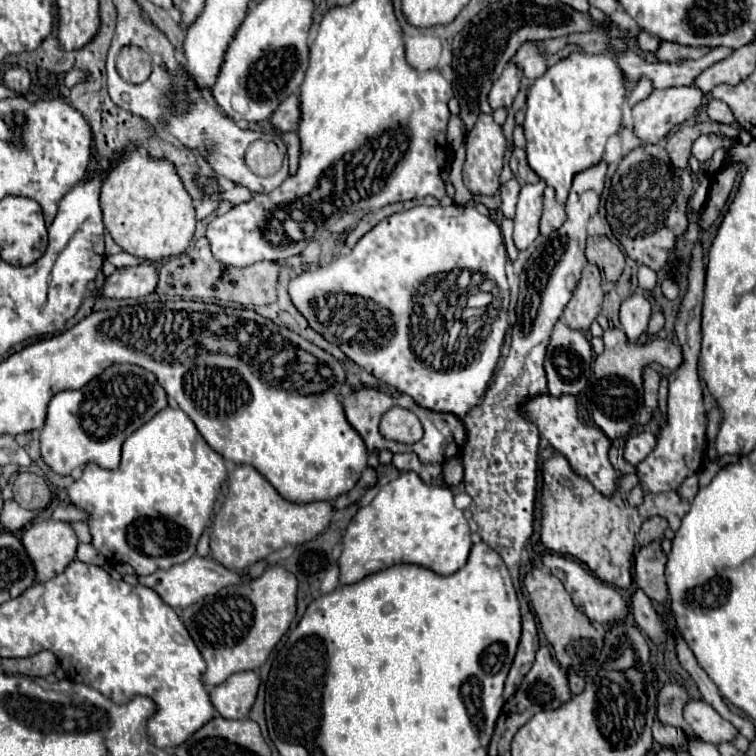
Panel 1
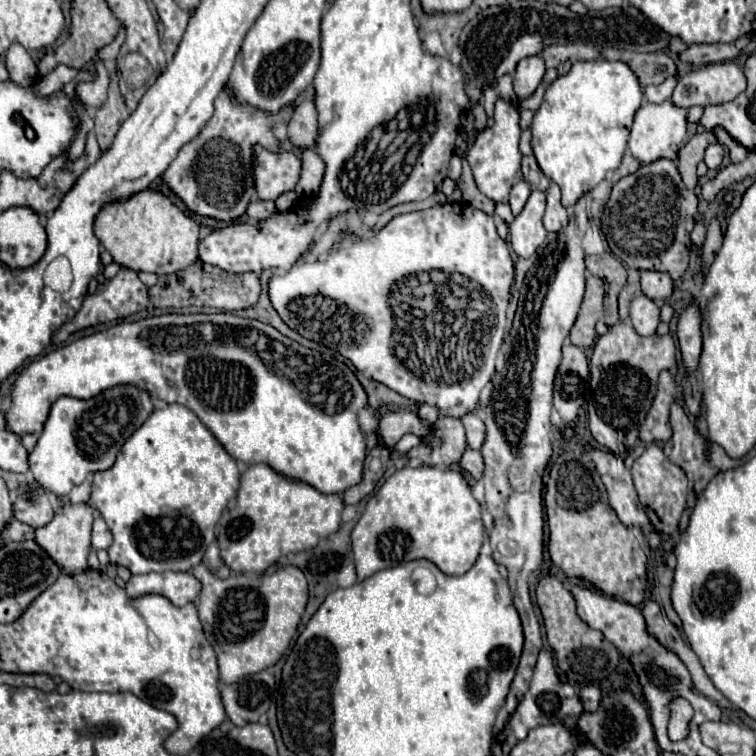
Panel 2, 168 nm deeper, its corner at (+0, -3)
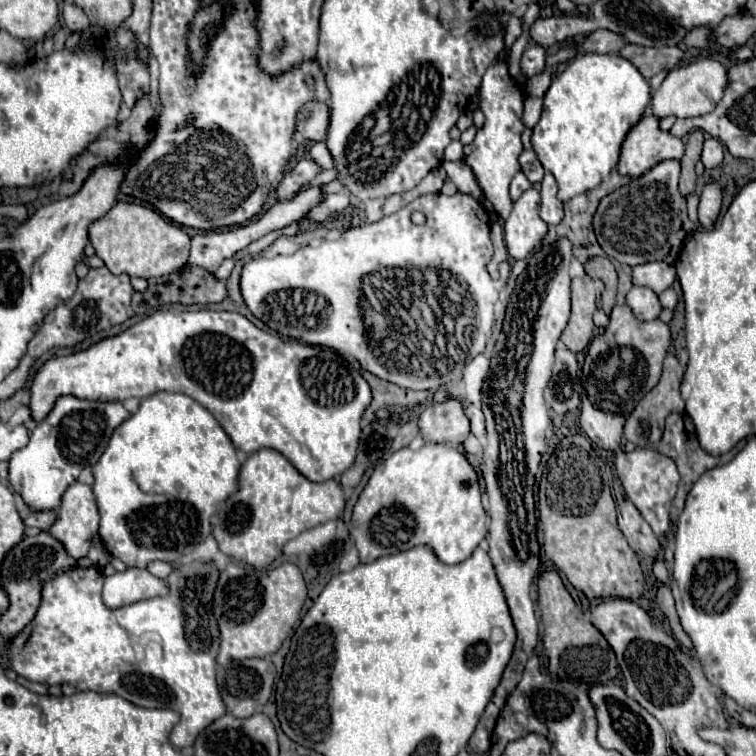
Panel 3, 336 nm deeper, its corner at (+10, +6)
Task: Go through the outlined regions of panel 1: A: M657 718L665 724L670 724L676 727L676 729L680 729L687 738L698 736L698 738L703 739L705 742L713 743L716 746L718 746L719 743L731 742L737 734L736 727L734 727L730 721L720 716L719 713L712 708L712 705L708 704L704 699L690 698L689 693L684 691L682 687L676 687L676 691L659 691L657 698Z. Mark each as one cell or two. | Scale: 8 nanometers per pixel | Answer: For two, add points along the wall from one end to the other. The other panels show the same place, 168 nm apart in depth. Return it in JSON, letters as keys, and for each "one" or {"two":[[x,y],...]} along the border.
{"A":{"two":[[689,697],[684,704],[682,715],[695,735]]}}

